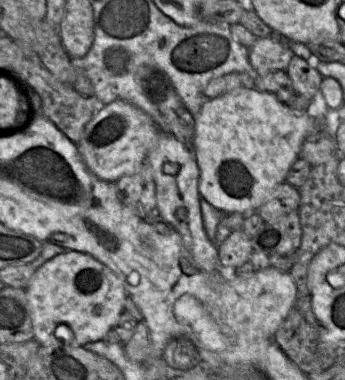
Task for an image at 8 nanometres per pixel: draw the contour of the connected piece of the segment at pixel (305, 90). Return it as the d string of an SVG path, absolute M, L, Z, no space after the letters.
M296 55L291 58L285 72L292 81L295 93L310 100L320 90L324 78L317 69Z

